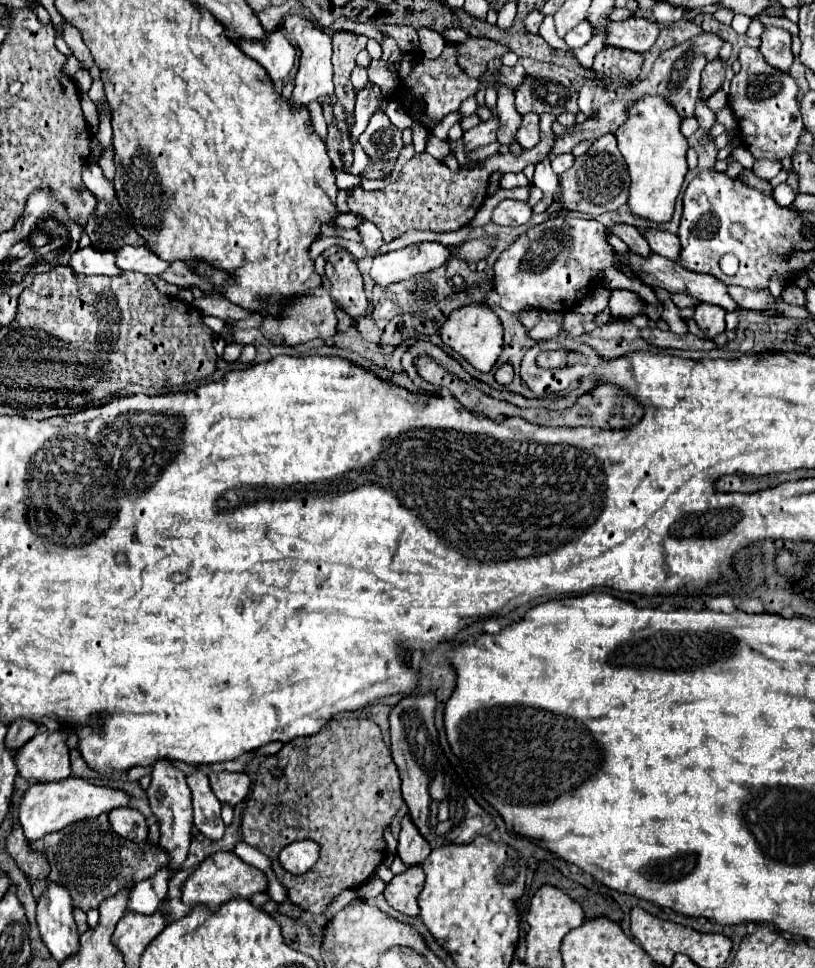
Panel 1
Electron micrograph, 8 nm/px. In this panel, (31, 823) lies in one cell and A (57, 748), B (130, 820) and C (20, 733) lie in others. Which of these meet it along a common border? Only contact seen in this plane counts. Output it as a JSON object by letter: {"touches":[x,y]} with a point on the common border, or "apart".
{"A":{"touches":[50,781]},"B":{"touches":[117,807]},"C":"apart"}

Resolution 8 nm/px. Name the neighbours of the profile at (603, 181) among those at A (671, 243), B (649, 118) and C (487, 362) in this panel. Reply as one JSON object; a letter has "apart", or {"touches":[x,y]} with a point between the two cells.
{"A":"apart","B":{"touches":[626,165]},"C":"apart"}

